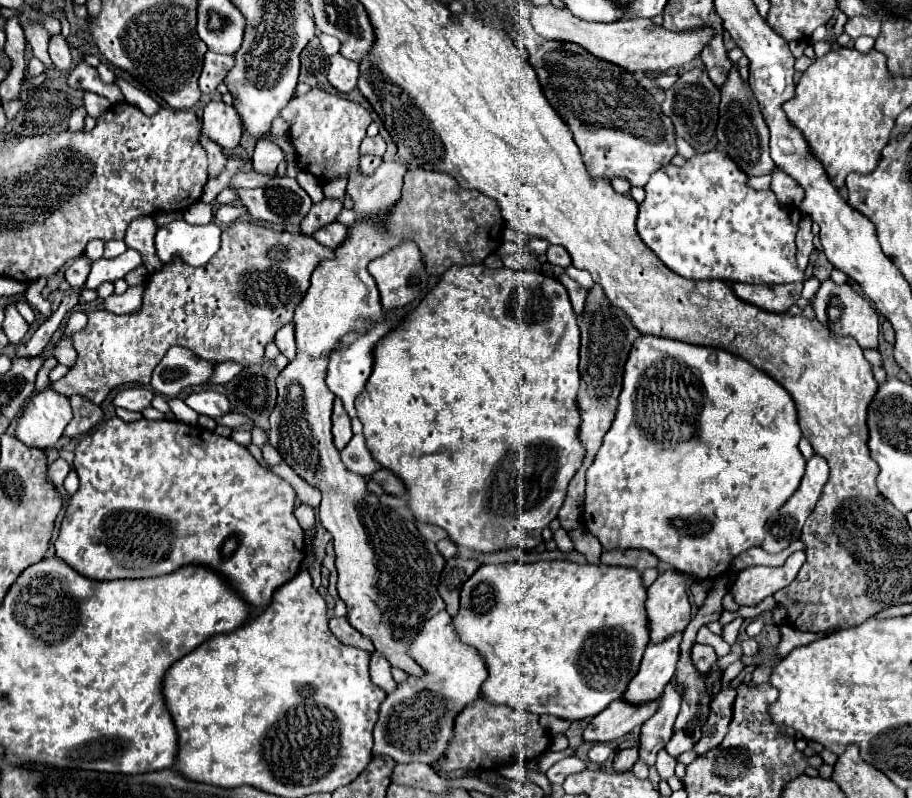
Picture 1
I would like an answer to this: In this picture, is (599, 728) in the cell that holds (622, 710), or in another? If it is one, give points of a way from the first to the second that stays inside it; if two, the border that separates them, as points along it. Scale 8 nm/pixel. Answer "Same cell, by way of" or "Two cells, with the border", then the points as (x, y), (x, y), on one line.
Same cell, by way of (612, 720)

